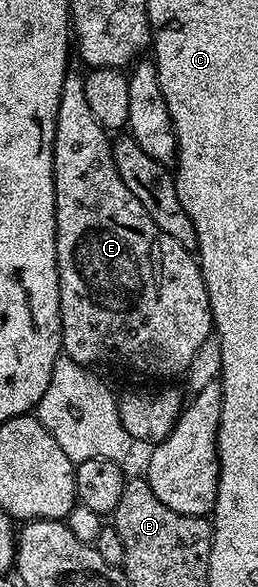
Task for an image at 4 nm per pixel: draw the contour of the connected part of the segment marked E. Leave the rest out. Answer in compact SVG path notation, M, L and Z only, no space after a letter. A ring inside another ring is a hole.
M73 73L66 74L61 96L59 97L59 109L55 121L55 141L53 142L53 184L55 185L55 221L57 222L57 272L59 273L59 305L61 306L61 345L64 354L70 355L75 362L81 363L86 369L92 368L92 363L101 363L105 358L109 358L114 359L117 363L122 363L125 367L138 367L139 370L146 371L149 375L180 376L187 369L187 365L191 365L191 357L195 357L199 345L203 345L203 341L207 341L207 337L214 334L213 314L209 308L207 289L201 276L201 265L197 262L194 252L190 248L179 245L179 241L175 241L175 237L167 237L167 233L163 233L163 229L159 229L159 225L155 225L155 221L151 221L151 213L147 213L147 209L143 209L143 205L139 205L139 201L131 194L131 189L127 189L127 185L123 185L123 177L119 177L119 169L115 169L113 144L110 136L105 128L99 125L99 121L95 121L95 113L91 113L91 105L87 105L85 80L80 74L78 76L73 75Z

